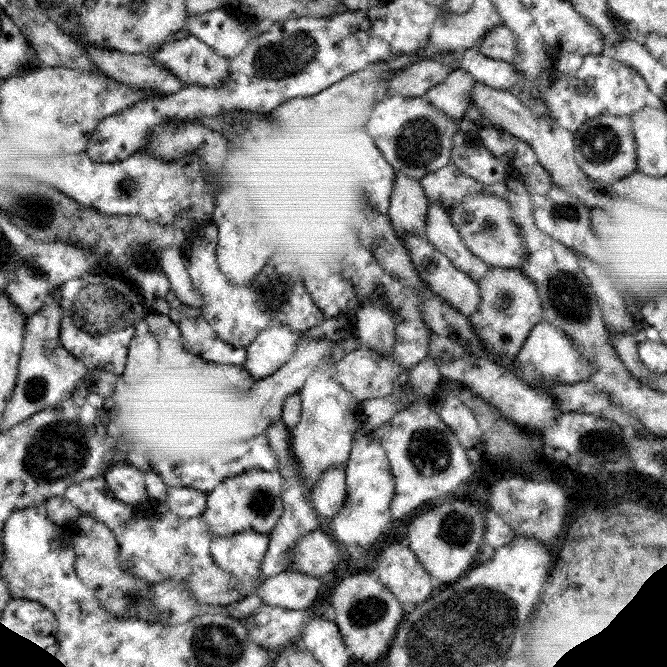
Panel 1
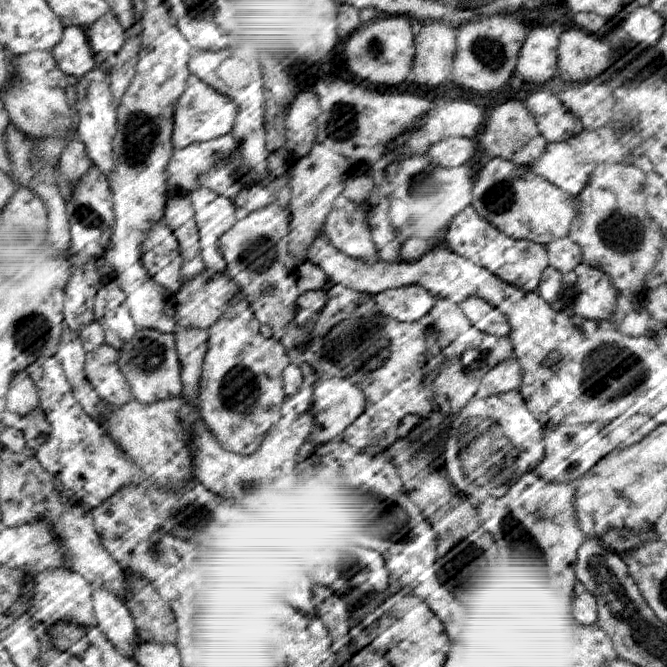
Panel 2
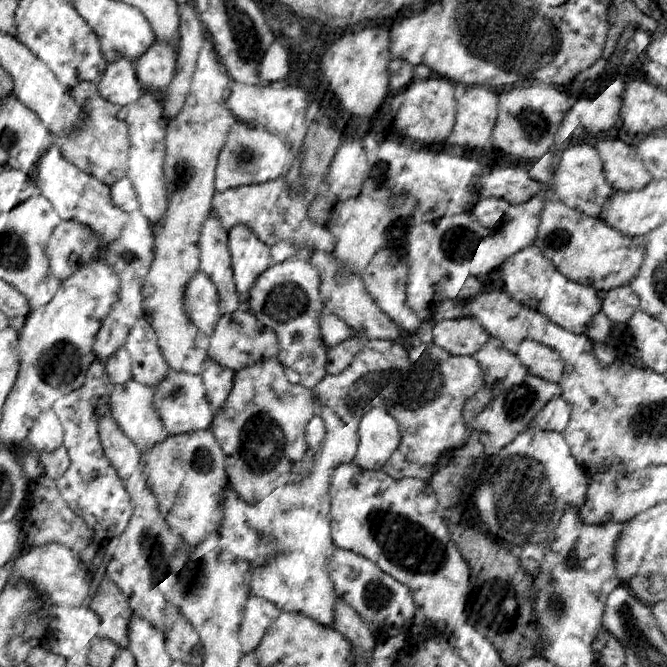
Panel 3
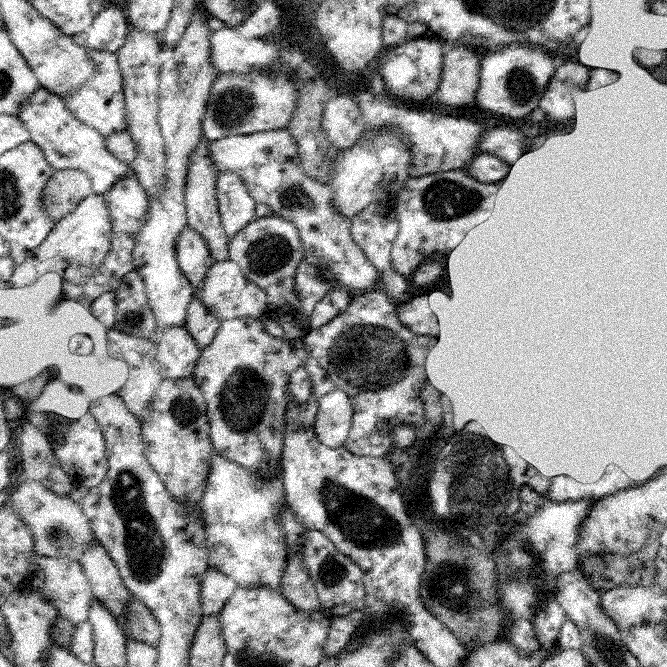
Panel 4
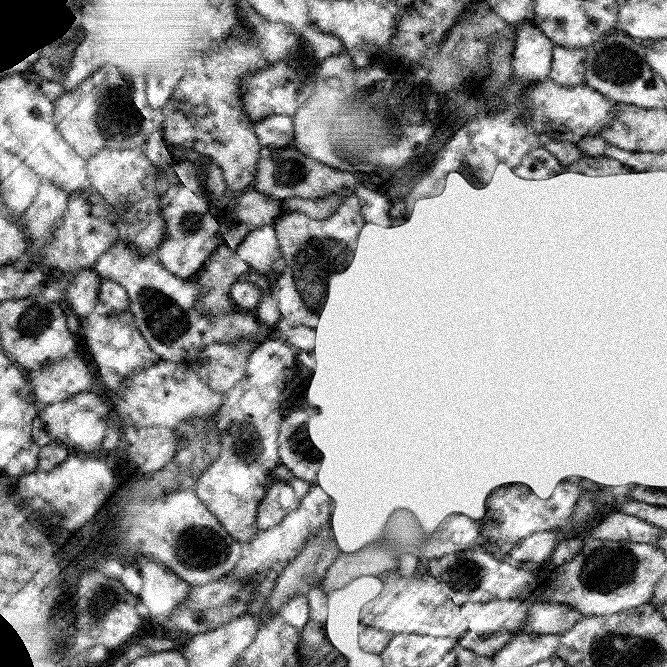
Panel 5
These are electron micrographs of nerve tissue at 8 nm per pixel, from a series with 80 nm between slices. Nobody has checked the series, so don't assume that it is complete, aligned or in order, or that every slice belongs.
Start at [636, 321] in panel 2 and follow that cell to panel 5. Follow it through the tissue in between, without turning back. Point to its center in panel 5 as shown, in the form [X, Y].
[116, 105]

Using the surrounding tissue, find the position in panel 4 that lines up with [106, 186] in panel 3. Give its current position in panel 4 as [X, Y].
[93, 133]

